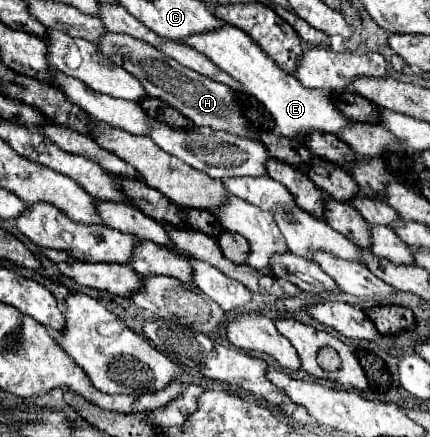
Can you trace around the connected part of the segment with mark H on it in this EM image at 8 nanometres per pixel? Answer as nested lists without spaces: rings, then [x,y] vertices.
[[[115,32],[101,34],[101,38],[97,42],[97,50],[105,58],[109,58],[113,64],[117,64],[117,66],[125,68],[129,74],[137,76],[137,80],[141,80],[141,84],[149,96],[157,96],[157,98],[165,100],[169,106],[177,108],[183,116],[187,116],[193,124],[227,130],[227,132],[233,132],[237,136],[245,136],[251,140],[255,138],[255,134],[251,132],[247,120],[243,118],[243,114],[235,102],[235,92],[229,86],[225,86],[221,82],[213,82],[213,80],[201,76],[199,72],[191,72],[189,68],[185,68],[179,62],[175,62],[173,58],[165,56],[151,44],[137,40],[133,36],[127,36],[127,34],[115,34]]]

